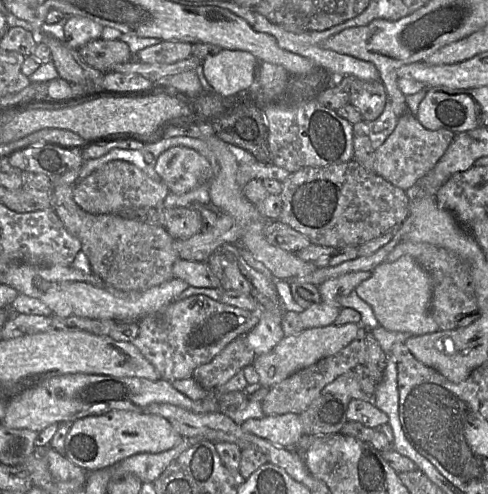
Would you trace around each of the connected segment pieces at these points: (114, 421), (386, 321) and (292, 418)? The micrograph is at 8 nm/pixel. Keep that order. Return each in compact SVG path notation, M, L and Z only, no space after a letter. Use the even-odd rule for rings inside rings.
M113 409L74 421L66 437L65 455L75 465L92 472L111 467L135 454L169 450L182 438L183 436L162 416L149 414L146 411Z
M411 256L376 266L372 275L355 289L359 297L373 309L378 323L385 329L419 336L439 330L431 314L433 280L430 274Z
M294 413L265 415L241 424L243 431L284 448L293 448L304 434L300 416Z

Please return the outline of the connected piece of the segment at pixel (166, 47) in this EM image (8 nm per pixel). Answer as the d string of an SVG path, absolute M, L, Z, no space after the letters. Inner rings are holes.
M159 40L158 43L140 50L134 59L149 64L173 64L191 56L192 44L176 40Z

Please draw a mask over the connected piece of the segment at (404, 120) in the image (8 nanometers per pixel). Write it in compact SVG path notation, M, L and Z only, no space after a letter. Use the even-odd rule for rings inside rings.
M407 111L399 117L394 131L375 150L374 172L407 192L435 166L454 140L455 135L445 128L426 129L414 114Z

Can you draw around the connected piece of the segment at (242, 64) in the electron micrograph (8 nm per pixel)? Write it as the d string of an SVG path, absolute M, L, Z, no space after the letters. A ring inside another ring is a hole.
M226 48L202 61L207 81L223 97L234 97L254 89L257 62L258 59L248 51Z

